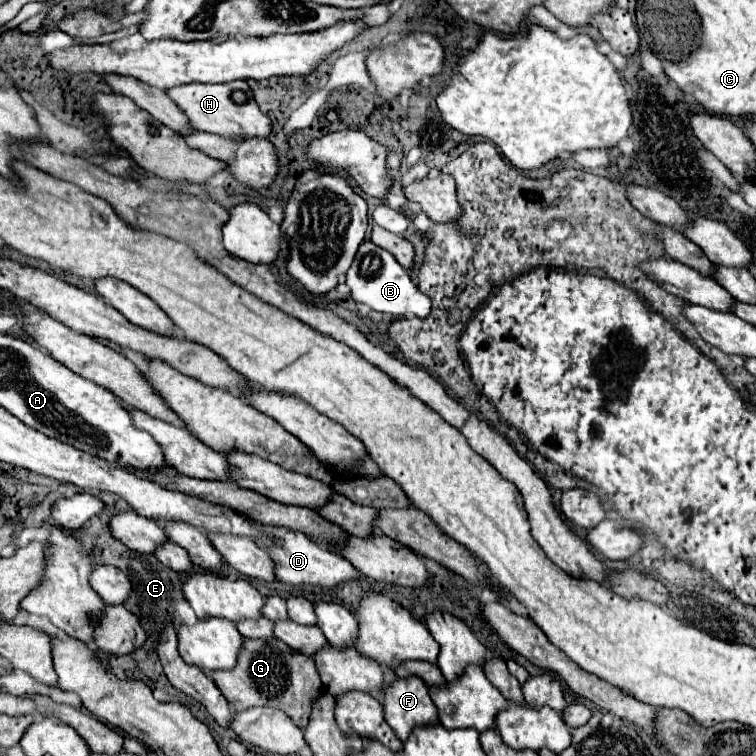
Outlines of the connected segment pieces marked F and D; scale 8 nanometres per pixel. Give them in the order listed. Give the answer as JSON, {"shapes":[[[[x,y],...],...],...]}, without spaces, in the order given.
{"shapes":[[[[418,676],[398,678],[386,688],[384,718],[402,742],[416,726],[440,724],[430,690]]],[[[254,522],[254,524],[258,524],[258,528],[262,528],[262,532],[264,532],[266,536],[270,536],[270,538],[280,538],[280,540],[282,540],[282,548],[272,546],[272,542],[270,542],[266,536],[260,536],[260,538],[256,540],[258,546],[268,548],[268,552],[274,556],[276,568],[278,568],[278,578],[280,578],[282,582],[288,582],[288,584],[294,584],[294,586],[312,584],[312,586],[320,586],[320,588],[336,588],[336,586],[340,586],[340,584],[344,584],[344,582],[352,582],[352,580],[360,580],[360,578],[362,578],[362,574],[360,574],[348,560],[344,560],[340,554],[336,554],[336,552],[332,552],[332,550],[328,550],[328,548],[322,548],[320,544],[312,544],[312,540],[310,540],[306,534],[302,534],[302,532],[290,532],[290,530],[286,530],[286,528],[266,526],[266,524],[260,524],[260,522]]]]}

